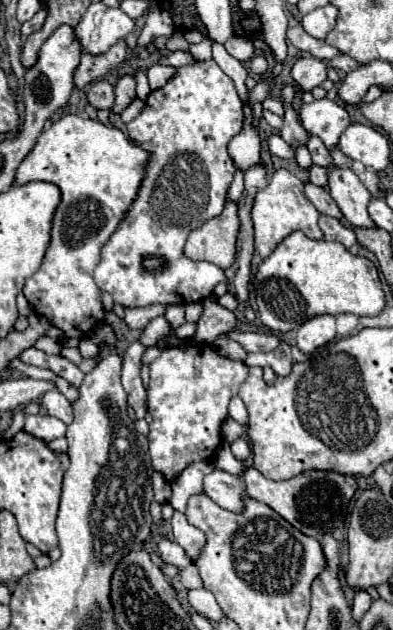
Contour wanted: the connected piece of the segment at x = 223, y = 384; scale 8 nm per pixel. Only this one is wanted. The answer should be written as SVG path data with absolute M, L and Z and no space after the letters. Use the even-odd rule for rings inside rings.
M210 345L166 347L162 351L150 365L148 385L148 413L154 417L148 441L154 471L172 481L190 463L214 457L222 441L220 427L228 417L228 401L246 377L248 367L242 361L220 357Z

